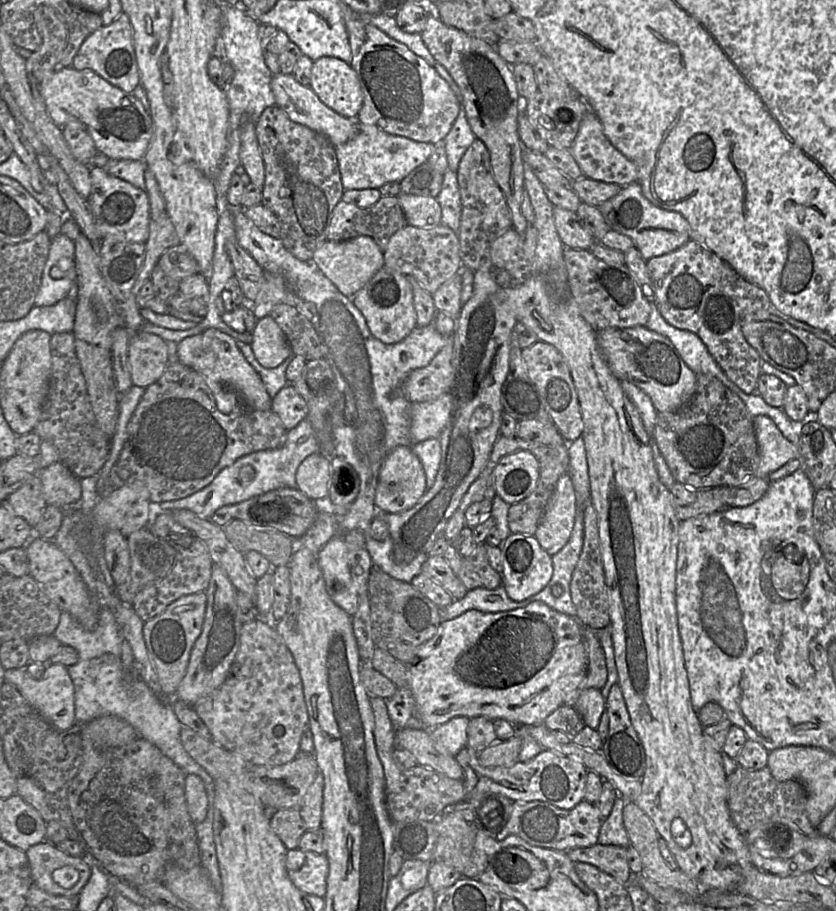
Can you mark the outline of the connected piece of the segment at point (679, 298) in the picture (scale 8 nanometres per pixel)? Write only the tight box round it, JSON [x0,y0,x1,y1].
[646,240,775,394]

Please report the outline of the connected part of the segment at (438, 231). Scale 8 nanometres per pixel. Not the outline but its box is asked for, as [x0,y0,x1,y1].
[383,225,463,294]

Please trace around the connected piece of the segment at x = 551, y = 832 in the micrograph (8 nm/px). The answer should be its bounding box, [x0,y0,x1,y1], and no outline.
[492,800,601,851]

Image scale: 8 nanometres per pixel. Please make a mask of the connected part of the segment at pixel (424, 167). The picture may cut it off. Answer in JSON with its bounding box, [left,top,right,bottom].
[400,162,444,197]

